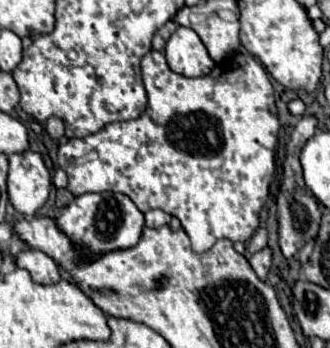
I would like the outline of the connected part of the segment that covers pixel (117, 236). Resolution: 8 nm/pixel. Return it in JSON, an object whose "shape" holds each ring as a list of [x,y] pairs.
{"shape":[[[115,192],[77,196],[71,204],[61,208],[59,216],[55,218],[55,224],[71,240],[71,246],[85,260],[97,260],[107,252],[127,250],[137,246],[145,226],[141,210],[137,210],[137,206],[125,194],[115,194]]]}

